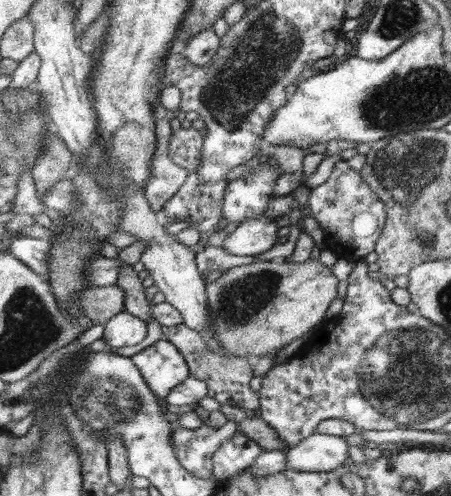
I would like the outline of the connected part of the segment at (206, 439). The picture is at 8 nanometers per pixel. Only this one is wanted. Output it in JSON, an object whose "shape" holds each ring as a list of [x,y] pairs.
{"shape":[[[232,420],[220,428],[203,424],[199,429],[185,429],[172,423],[172,444],[182,466],[199,479],[214,477],[213,454],[219,446],[238,432],[238,423]]]}

